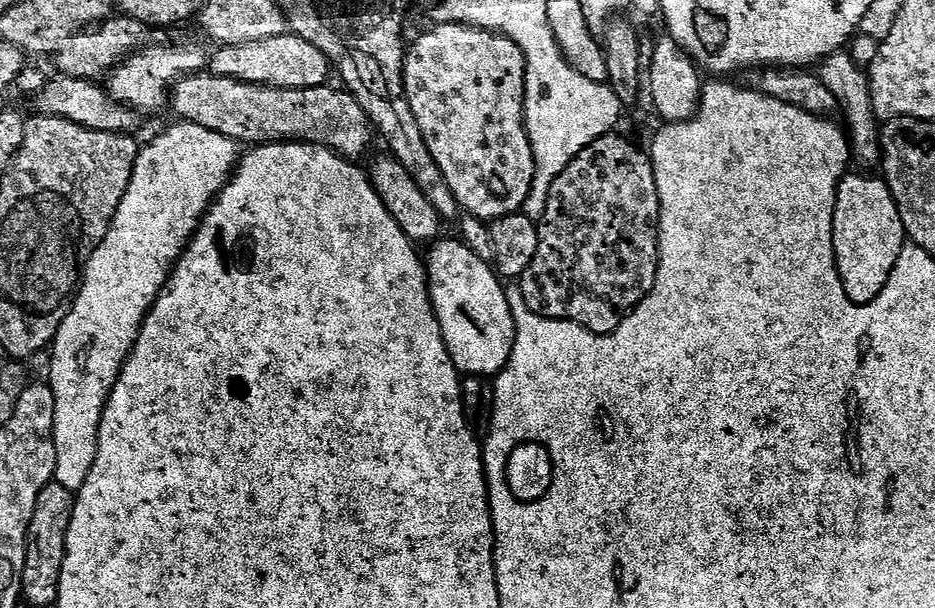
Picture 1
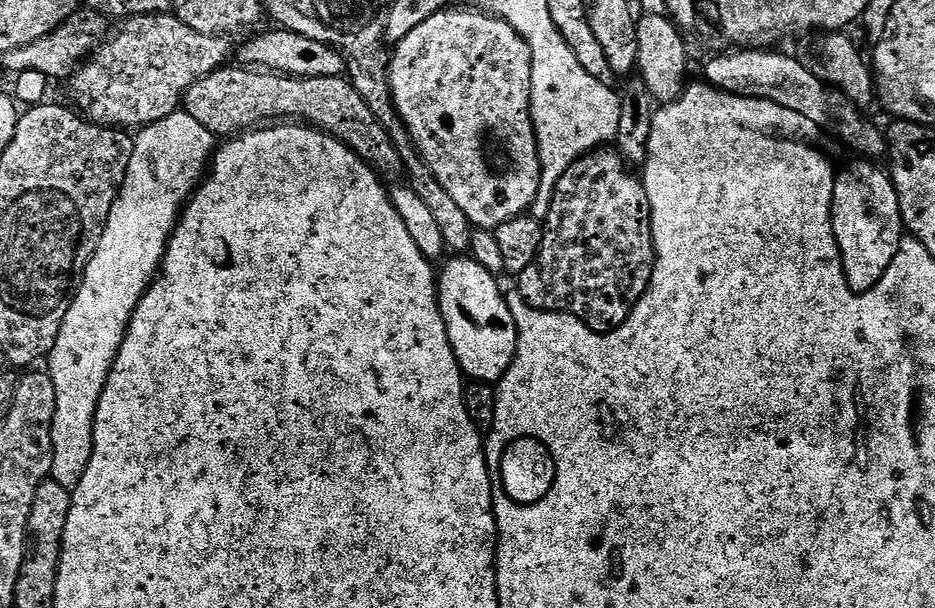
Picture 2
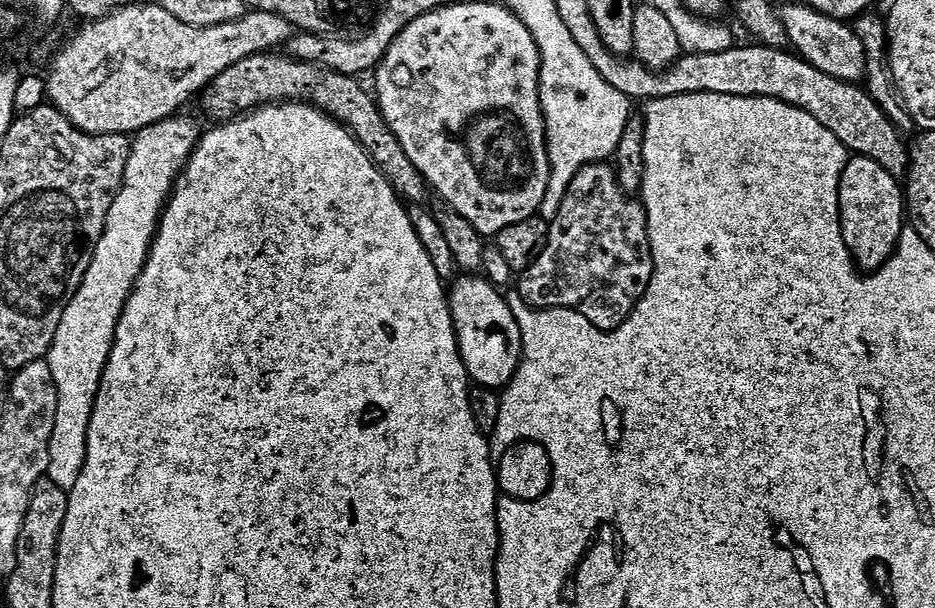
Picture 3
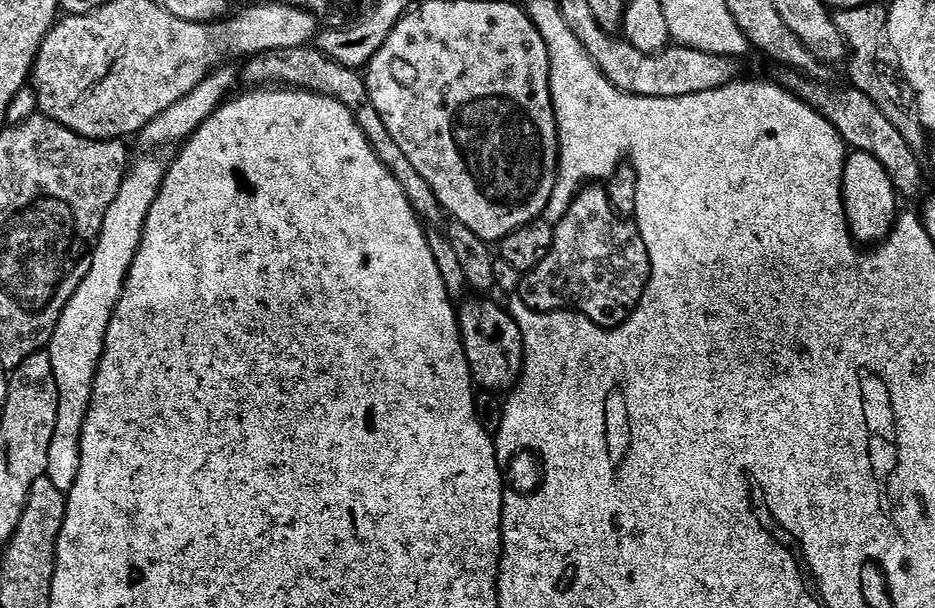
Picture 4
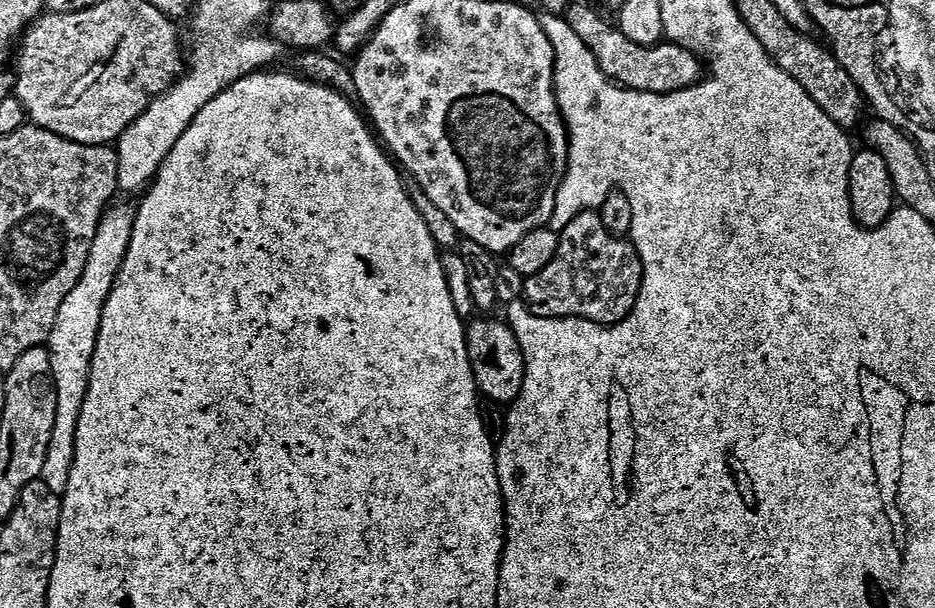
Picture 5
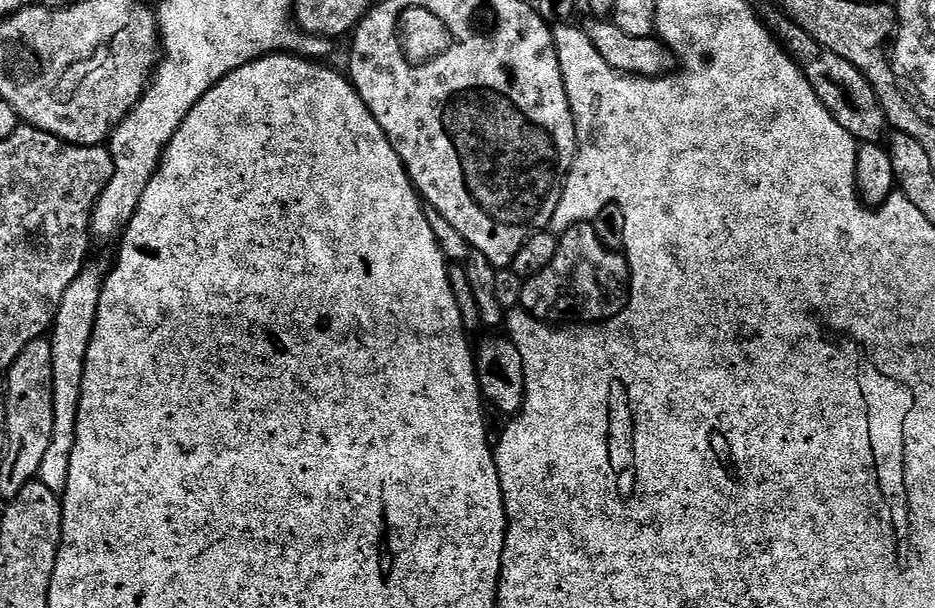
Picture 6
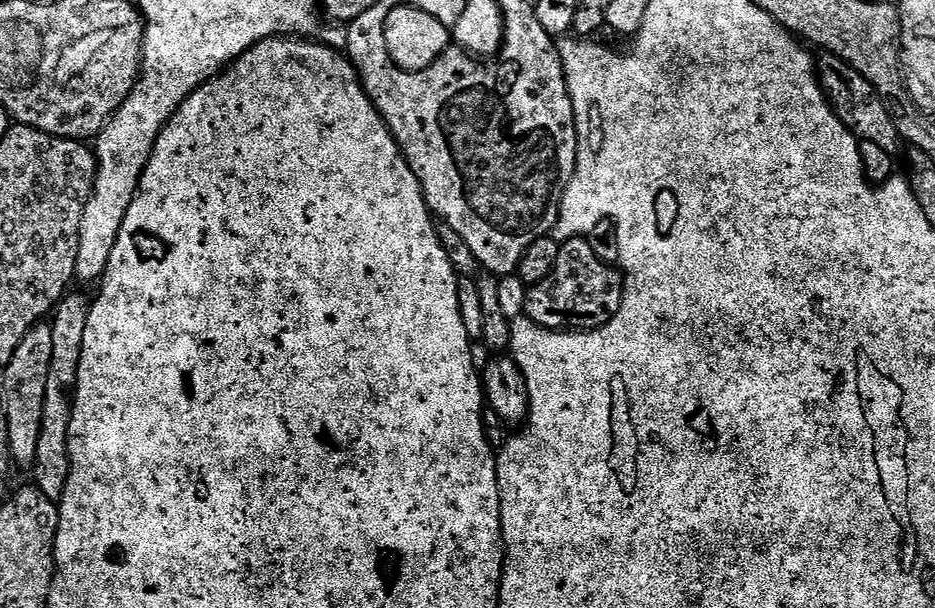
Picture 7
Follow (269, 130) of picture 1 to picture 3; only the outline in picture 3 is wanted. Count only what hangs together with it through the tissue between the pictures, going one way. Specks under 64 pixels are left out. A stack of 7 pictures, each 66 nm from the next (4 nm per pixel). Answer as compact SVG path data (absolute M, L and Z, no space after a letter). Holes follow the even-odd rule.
M273 50L242 58L242 62L230 66L230 70L222 70L222 74L204 89L202 101L212 122L235 120L269 104L295 102L317 108L352 133L401 200L412 206L427 205L430 189L424 182L424 175L410 158L406 158L406 150L402 150L402 142L398 142L394 130L390 130L386 118L380 113L375 95L369 89L367 92L360 83L357 77L338 74Z

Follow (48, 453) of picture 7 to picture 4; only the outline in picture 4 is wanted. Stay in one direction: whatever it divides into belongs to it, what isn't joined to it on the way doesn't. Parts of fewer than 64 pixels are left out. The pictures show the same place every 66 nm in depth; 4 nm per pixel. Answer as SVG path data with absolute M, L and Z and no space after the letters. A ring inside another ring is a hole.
M144 158L129 167L118 195L110 204L105 221L102 222L100 237L96 239L96 247L92 249L90 270L86 278L82 278L82 286L78 286L74 298L66 302L56 323L52 341L46 349L54 366L54 382L58 382L58 422L54 426L54 438L50 438L46 475L50 482L54 482L54 486L58 486L58 490L66 494L78 478L82 430L92 401L96 371L104 357L106 330L110 326L110 318L118 306L120 296L124 293L128 271L141 244L145 220L165 174L165 163L156 158Z

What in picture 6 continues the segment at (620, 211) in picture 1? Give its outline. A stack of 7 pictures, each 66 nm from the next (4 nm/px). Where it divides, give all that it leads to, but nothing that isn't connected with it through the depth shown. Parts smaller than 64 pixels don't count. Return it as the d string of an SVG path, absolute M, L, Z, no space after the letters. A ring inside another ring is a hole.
M591 223L574 224L559 241L554 262L550 262L542 274L524 282L520 308L536 320L545 322L580 320L584 324L594 324L617 316L628 299L628 257L600 243Z

